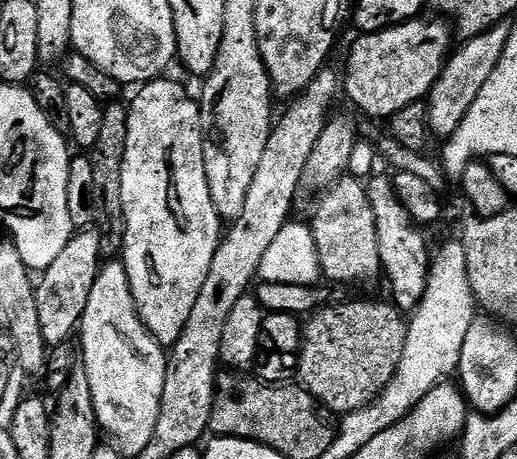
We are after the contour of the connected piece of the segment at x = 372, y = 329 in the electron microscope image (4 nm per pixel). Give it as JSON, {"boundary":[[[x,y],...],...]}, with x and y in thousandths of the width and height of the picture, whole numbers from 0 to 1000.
{"boundary":[[[694,654],[663,662],[631,664],[611,673],[584,708],[586,745],[574,778],[576,830],[619,876],[634,876],[650,863],[663,878],[662,895],[691,895],[702,882],[716,882],[731,869],[758,828],[772,797],[787,728],[789,699],[762,660]]]}

